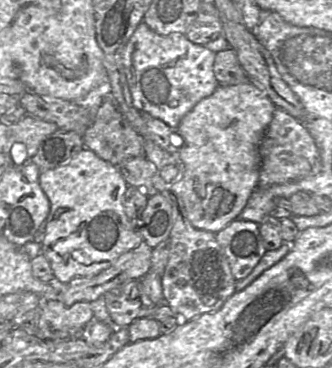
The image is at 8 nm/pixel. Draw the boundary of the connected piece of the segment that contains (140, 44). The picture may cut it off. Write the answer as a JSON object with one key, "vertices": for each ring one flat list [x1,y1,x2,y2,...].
{"vertices":[[142,21,122,56,134,106,143,114,177,128,183,116,219,86,213,71,215,56,214,51,192,42,185,34,160,35]]}

